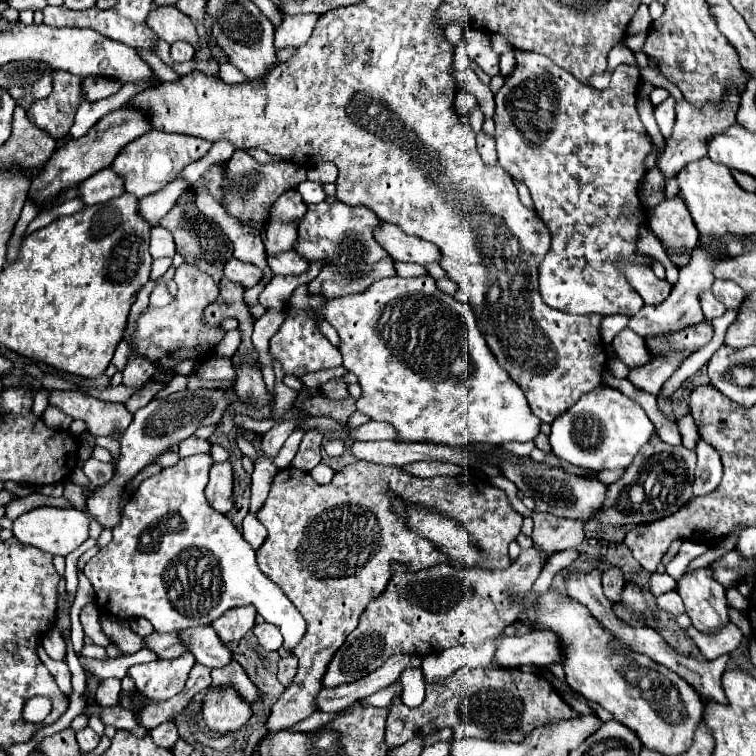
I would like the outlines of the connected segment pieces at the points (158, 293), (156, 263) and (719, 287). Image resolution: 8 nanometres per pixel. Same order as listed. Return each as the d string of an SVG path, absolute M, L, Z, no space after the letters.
M157 284L151 292L151 306L165 306L173 300L173 296L169 294L167 286L165 284Z
M172 258L154 259L151 266L150 279L160 278L172 265Z
M715 280L713 294L717 300L723 302L727 310L737 310L745 300L745 292L735 282L729 282L729 280Z

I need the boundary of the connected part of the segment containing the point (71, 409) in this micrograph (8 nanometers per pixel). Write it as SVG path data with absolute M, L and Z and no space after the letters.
M51 390L49 404L59 406L71 418L85 420L87 430L93 436L111 436L117 432L125 432L133 420L133 414L125 408L125 404L101 402L79 390Z

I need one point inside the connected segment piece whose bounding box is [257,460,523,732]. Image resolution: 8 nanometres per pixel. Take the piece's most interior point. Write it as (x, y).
(330, 547)

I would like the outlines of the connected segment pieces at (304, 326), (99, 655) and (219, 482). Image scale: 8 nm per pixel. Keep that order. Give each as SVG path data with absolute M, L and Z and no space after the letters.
M287 306L285 322L281 324L277 334L269 342L271 354L275 358L279 358L279 362L283 364L283 370L293 376L303 376L305 372L317 372L317 370L341 366L343 364L341 352L337 352L337 348L319 330L319 320L323 320L323 316L317 314L315 310L309 310L309 308L305 308L305 314L309 318L303 318L303 308L297 310L293 306Z
M87 644L87 646L83 646L81 654L83 654L83 656L89 656L89 658L95 658L95 660L107 660L107 658L109 658L107 652L105 652L101 646L97 646L97 644Z
M217 462L209 470L209 484L205 490L211 506L221 514L227 514L235 500L233 500L233 468L231 462Z

